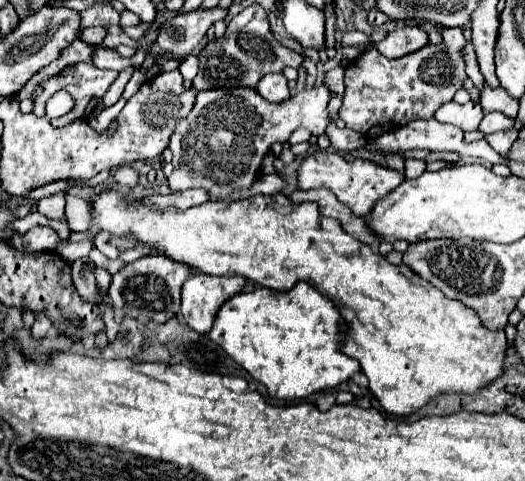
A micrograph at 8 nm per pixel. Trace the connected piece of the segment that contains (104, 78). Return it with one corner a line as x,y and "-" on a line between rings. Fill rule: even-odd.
77,63
73,71
67,71
63,75
55,75
51,79
47,79
45,83
41,83
37,89
47,89
47,91
39,91
33,99
35,99
35,109
33,113
43,117
45,115
45,103
47,99
57,93
59,89
65,89
73,99
75,99
75,107
59,117
59,119
51,119
53,127
63,127
75,119
83,119
85,117
85,107
93,97
101,97
105,95
105,91
109,89
109,85
115,81
115,73
117,71
109,71
109,69
97,69
93,63

